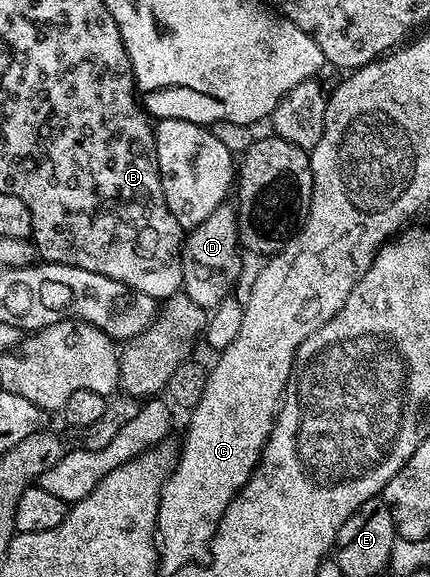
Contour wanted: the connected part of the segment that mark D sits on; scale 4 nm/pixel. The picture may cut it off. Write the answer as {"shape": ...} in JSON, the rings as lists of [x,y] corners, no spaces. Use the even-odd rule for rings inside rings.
{"shape":[[[228,204],[220,205],[209,218],[206,218],[206,222],[200,223],[187,233],[181,245],[183,293],[200,308],[215,309],[229,293],[227,283],[240,272],[242,264],[238,250],[240,251],[240,243],[235,209]]]}

